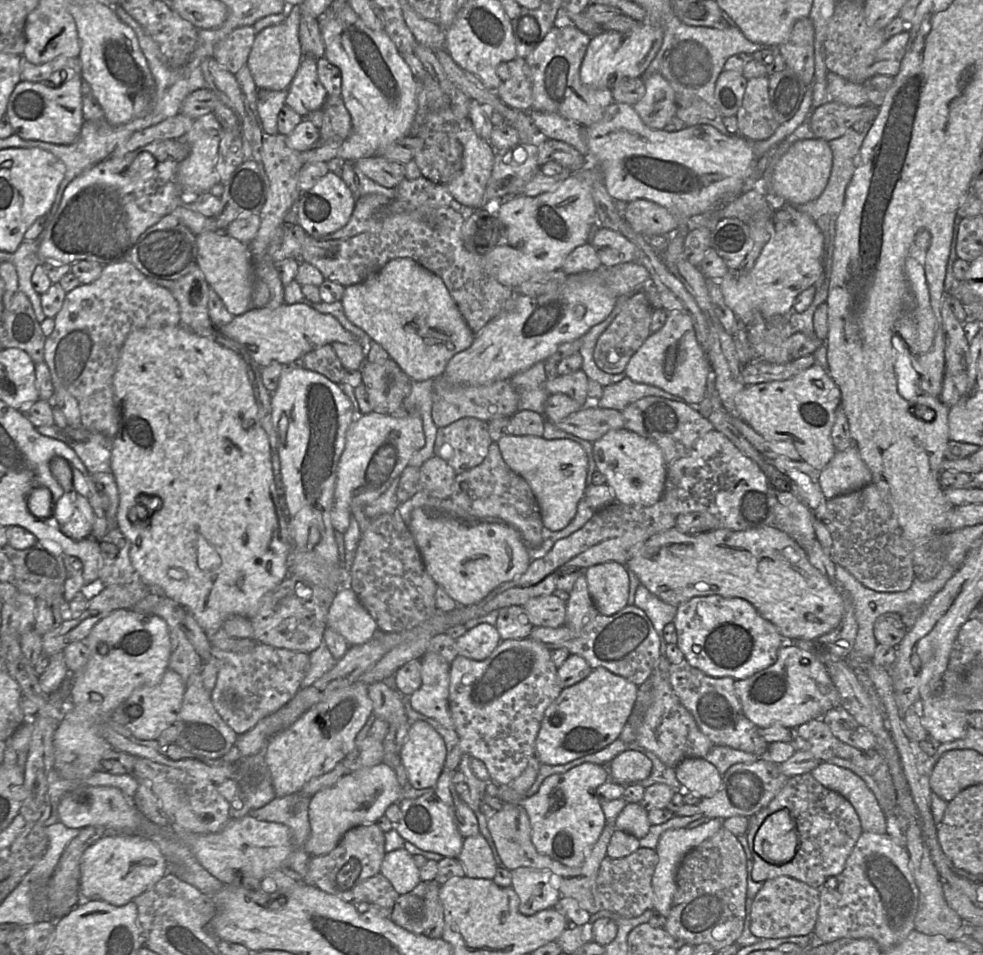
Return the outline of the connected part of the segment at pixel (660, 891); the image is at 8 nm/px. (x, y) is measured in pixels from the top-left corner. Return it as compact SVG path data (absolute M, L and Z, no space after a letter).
M715 818L695 828L674 828L666 830L661 834L655 849L658 854L658 863L652 877L652 887L654 891L654 908L664 917L667 918L671 910L673 897L677 889L678 867L681 861L687 853L715 835L722 827L723 820Z

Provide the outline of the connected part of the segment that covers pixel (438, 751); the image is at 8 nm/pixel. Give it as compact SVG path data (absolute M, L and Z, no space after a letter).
M425 721L413 722L400 751L410 786L416 790L435 788L446 757L441 735Z

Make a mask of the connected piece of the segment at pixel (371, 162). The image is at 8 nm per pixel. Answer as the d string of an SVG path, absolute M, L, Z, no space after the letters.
M383 156L360 158L354 162L354 166L368 178L386 188L396 187L405 178L404 164L388 160Z

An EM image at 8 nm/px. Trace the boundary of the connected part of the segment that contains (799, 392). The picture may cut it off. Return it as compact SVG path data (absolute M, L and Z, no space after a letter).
M816 364L786 380L746 386L735 397L736 409L743 421L768 440L792 443L801 460L819 471L836 453L831 431L840 403L839 388L828 373Z

